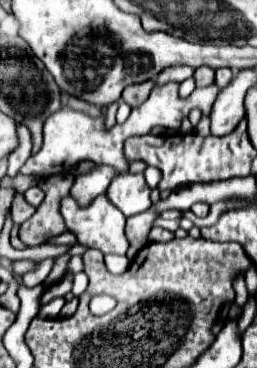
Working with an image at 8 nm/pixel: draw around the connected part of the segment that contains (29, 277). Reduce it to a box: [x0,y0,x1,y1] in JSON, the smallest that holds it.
[22,259,54,287]

